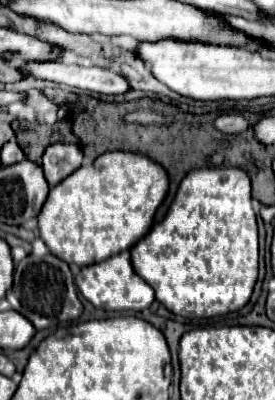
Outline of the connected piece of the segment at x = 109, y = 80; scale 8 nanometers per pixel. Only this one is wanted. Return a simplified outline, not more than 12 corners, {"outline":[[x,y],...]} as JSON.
{"outline":[[61,61],[25,65],[25,73],[69,87],[121,95],[127,79],[99,67]]}

